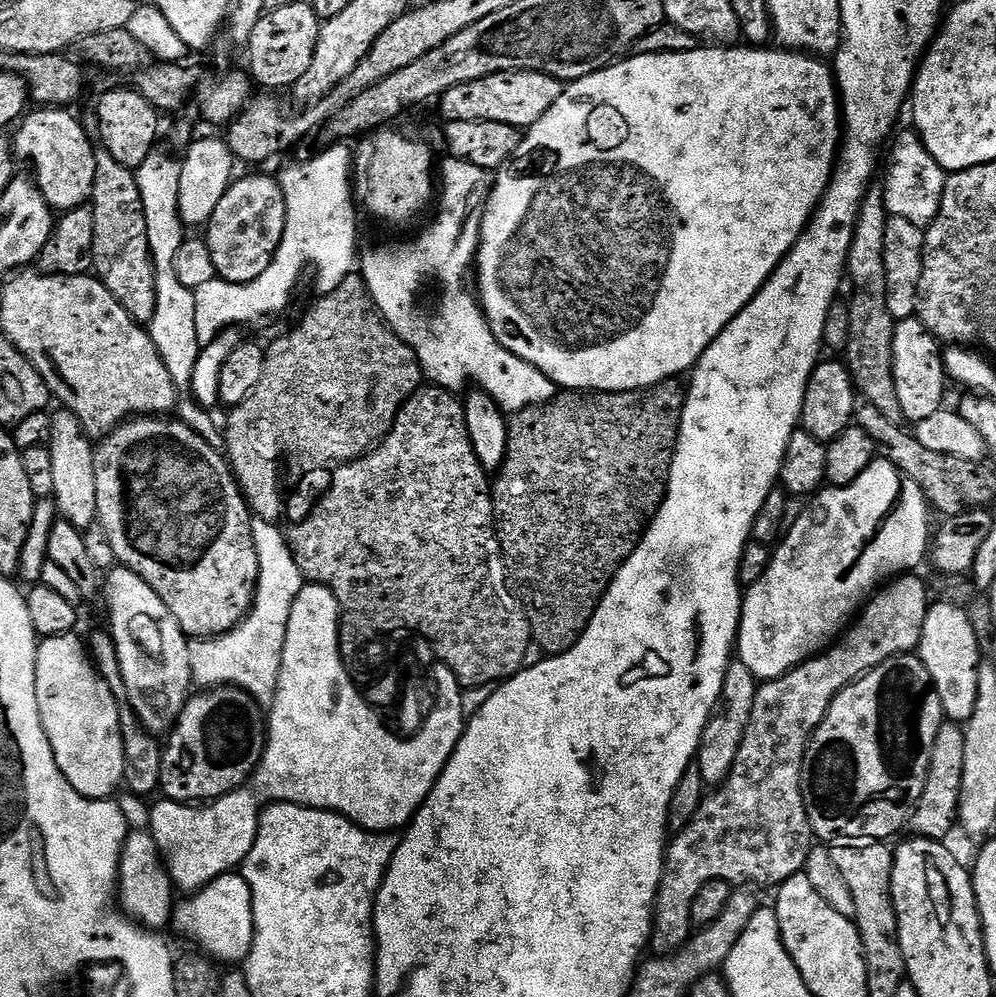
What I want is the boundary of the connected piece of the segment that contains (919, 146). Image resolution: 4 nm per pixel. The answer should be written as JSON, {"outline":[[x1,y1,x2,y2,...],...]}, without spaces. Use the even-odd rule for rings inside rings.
{"outline":[[909,130,898,136,895,137,896,145,888,158,888,177,882,185,888,214,889,217,906,218,906,222,914,222,914,226,927,229,940,215,948,176,944,168,938,166,938,162,934,162,934,158,915,131]]}

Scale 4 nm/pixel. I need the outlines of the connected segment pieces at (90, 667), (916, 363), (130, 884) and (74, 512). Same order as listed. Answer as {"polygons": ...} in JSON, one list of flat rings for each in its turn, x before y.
{"polygons":[[[79,635,45,636,39,641,36,650,36,697,38,710,42,718,42,726,46,730,46,738,54,750,54,758,58,762,58,770,82,794,91,800,105,799,104,792,104,748,123,749,124,735,120,729,121,705,118,698,110,690,110,686,100,676,90,655,89,649,79,640]],[[919,318,901,320,894,330,894,346,892,347,892,369,894,370,894,386,898,390,898,402,902,402,902,417,913,425,922,422,922,418,930,418,930,414,941,411,944,404,944,358,941,341,926,330]],[[129,831,120,855,120,879,118,881,118,904,137,924,149,930,164,930,174,920,174,885,172,876,164,866,158,846,151,831]],[[67,410,59,411,51,413,52,429,50,442,46,446,50,450,50,459,54,465,52,496,56,502,59,519,70,522,81,530,88,530,88,527,95,525,98,520,98,482,94,482,96,450,75,414]]]}

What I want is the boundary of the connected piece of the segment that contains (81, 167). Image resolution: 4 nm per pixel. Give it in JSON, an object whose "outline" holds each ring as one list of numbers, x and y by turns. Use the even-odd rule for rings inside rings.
{"outline":[[44,106,36,111,40,112,29,111,15,129,14,151,17,157,21,161,32,159,32,168,36,171,34,183,49,208,63,214,71,208,85,207,94,190,97,149,92,148,87,130,68,113,71,111,60,106]]}

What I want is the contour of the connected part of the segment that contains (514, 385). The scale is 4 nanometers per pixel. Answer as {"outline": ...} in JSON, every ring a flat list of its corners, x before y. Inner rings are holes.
{"outline":[[445,159,445,164,438,170,438,203,435,205,436,217,432,225,421,234,417,240,404,244,401,248,392,248,387,252,384,248,372,248,362,256,362,275,370,294,380,311,384,323,392,329,402,342,406,342,414,350,420,363,420,370,425,381,431,382,435,387,446,388,453,394,460,394,469,387,468,380,479,391,490,394,494,402,506,414,515,414,526,410,530,406,538,406,553,400,558,395,558,386,538,366,530,366,522,358,510,354,498,338,494,338,488,319,484,316,484,309,474,295,473,289,464,285,464,275,469,275,470,265,474,260,474,253,478,247,480,235,480,220,484,216,484,208,488,204,488,195,492,192,493,177,487,171,474,166,468,160],[427,280,440,280,440,288,450,295,440,306,440,317,431,320,424,313,424,308,416,299,424,288]]}

